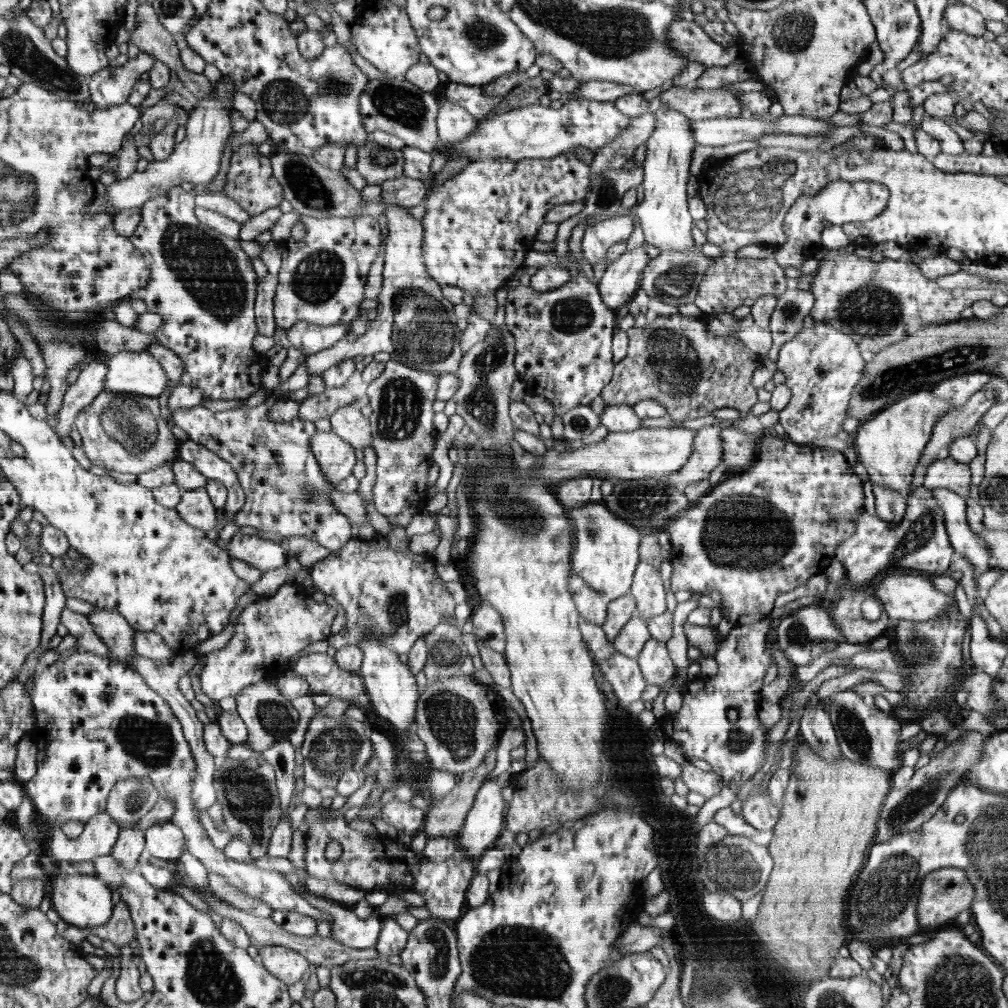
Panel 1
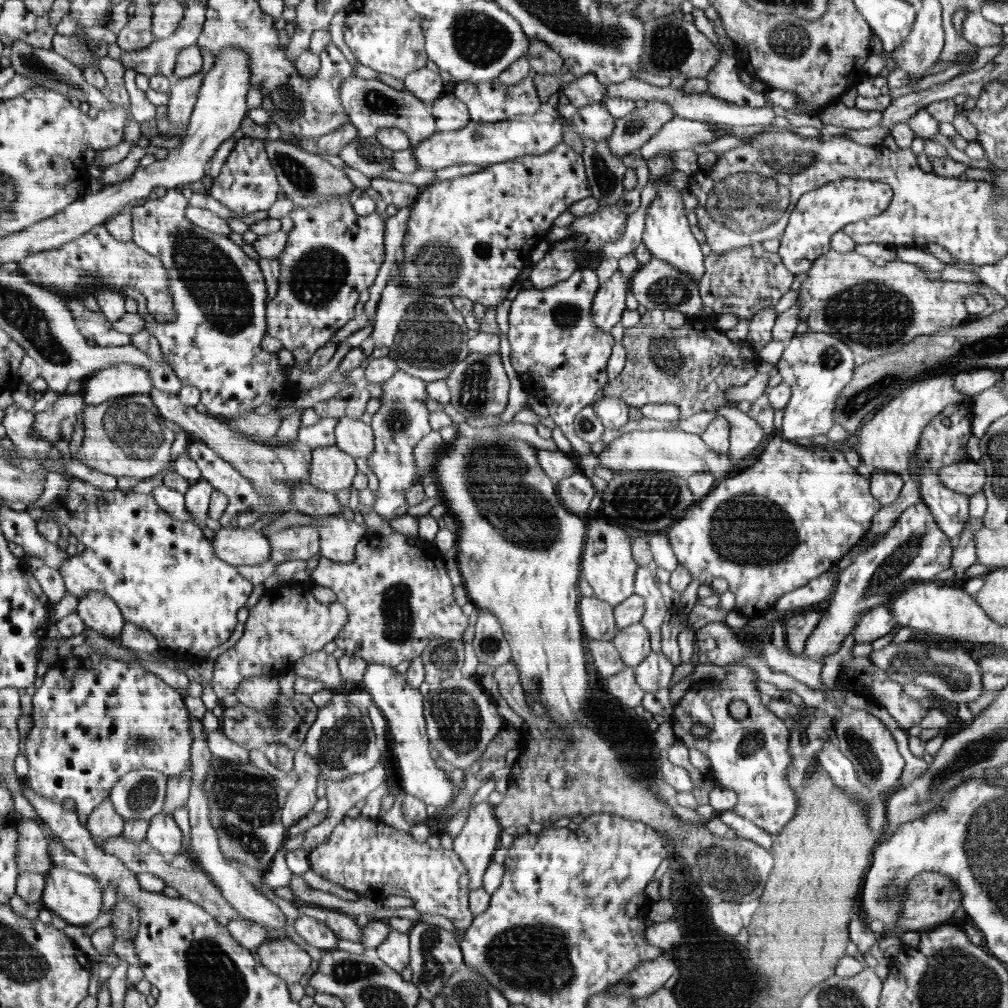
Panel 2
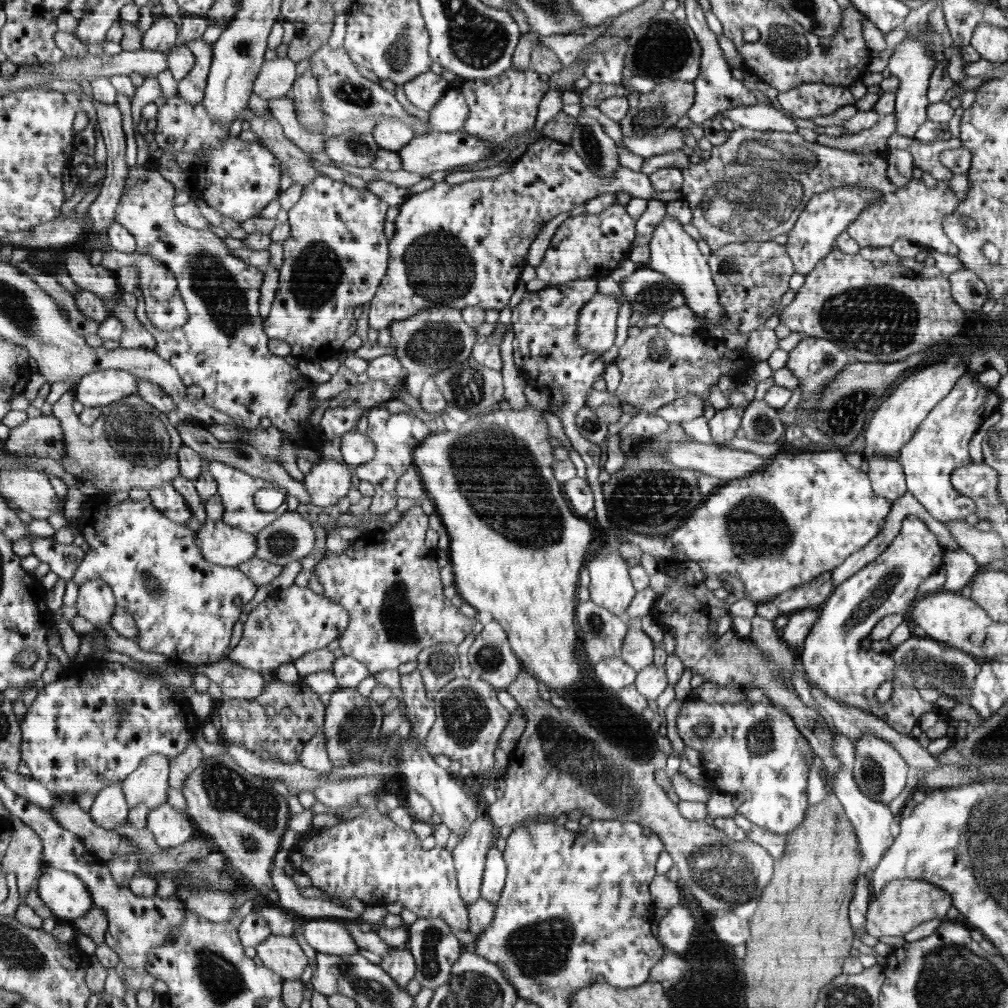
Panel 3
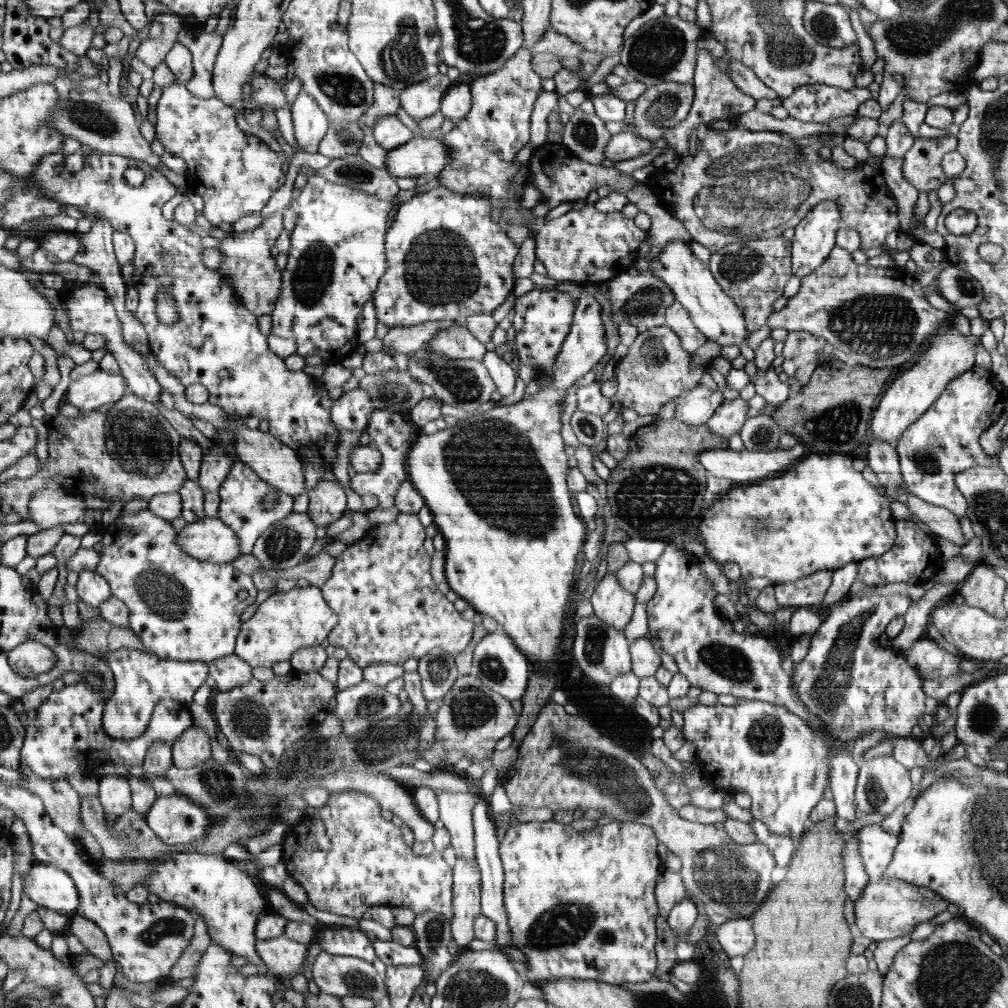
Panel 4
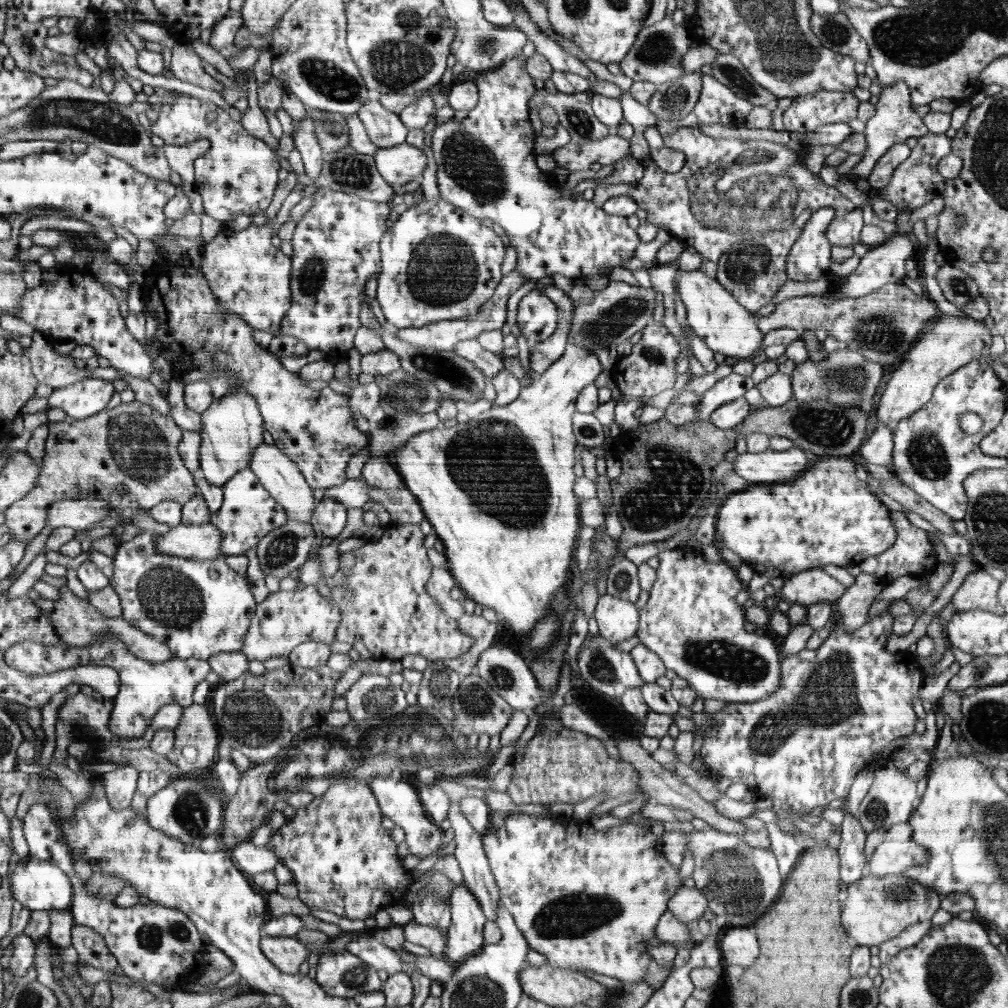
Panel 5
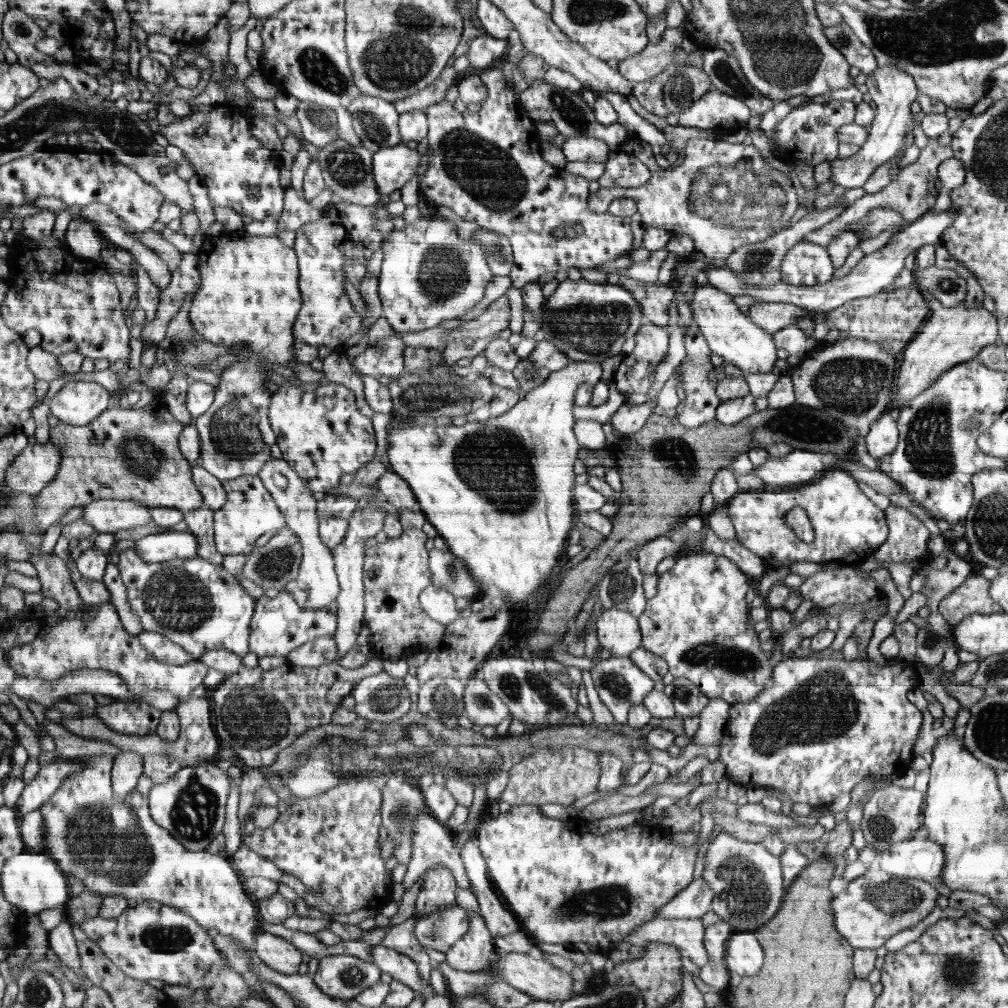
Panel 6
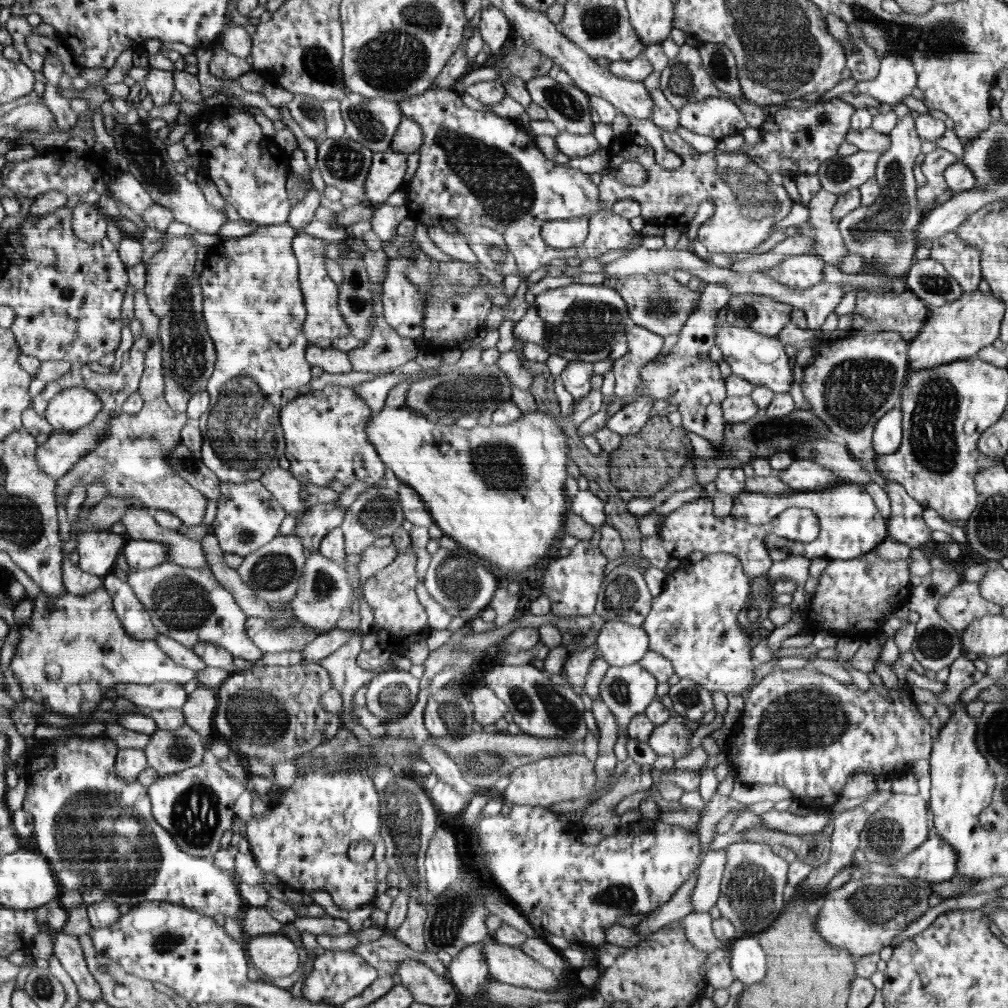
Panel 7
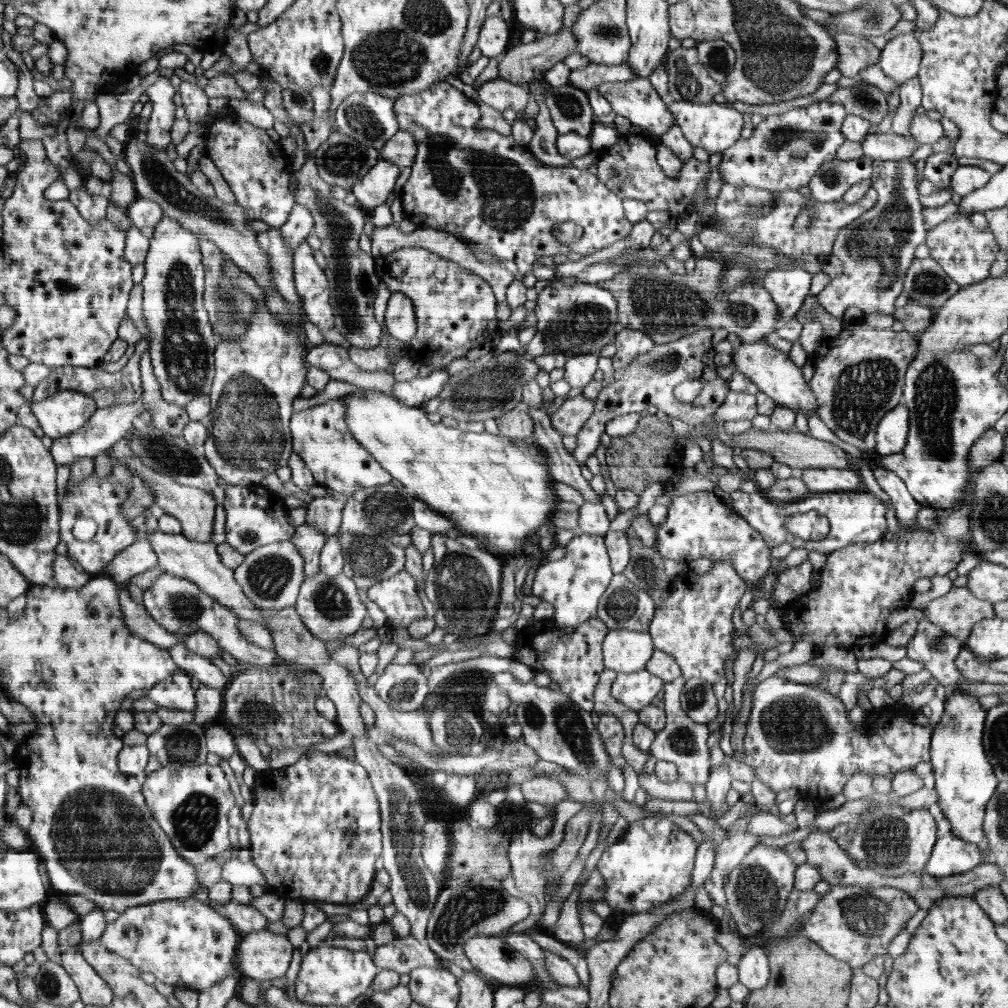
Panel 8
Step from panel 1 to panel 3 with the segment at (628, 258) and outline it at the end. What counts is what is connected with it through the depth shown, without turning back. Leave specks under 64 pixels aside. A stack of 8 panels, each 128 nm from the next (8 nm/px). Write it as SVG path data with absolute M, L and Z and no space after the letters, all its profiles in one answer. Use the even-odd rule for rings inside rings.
M596 294L580 311L577 341L589 351L606 352L614 344L620 306L614 296Z

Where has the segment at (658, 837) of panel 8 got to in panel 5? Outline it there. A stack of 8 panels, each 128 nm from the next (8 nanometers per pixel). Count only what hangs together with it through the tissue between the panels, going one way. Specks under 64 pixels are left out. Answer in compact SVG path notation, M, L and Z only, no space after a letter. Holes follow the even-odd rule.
M520 812L508 813L508 815L508 819L504 821L501 828L496 828L493 825L489 826L487 834L482 836L482 842L492 874L499 887L500 904L513 916L529 948L544 954L548 959L548 964L552 967L573 969L573 971L592 970L596 974L617 978L618 981L622 981L624 984L643 981L644 976L647 975L647 968L653 959L648 953L648 944L646 942L655 937L656 927L664 911L667 910L668 901L678 888L684 884L679 877L679 869L672 867L668 860L662 856L656 836L648 830L648 827L633 823L623 823L609 829L595 830L590 825L590 822L585 820L576 821L573 819L570 822L555 822L552 819L542 819L540 816Z

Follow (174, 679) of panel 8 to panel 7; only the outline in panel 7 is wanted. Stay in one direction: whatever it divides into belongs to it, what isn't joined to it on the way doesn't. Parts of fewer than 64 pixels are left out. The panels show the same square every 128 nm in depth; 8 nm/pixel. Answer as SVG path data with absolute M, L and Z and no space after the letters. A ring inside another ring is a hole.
M174 681L150 685L116 683L114 689L119 696L128 698L136 706L152 710L181 709L188 696L183 685Z

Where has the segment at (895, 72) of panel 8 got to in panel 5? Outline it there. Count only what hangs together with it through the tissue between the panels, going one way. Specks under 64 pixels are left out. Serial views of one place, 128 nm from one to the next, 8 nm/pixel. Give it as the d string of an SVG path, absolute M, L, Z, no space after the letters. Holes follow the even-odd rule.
M900 81L896 83L896 85L888 86L884 86L878 82L878 85L881 88L881 95L878 102L876 102L874 116L866 122L866 151L862 154L863 157L860 162L852 168L850 176L847 175L848 178L854 182L868 178L878 160L892 148L891 146L893 144L905 142L905 140L911 136L919 139L930 134L928 127L924 124L923 118L921 118L913 108L912 100L910 99L910 89L908 89L908 85L906 85L904 81Z

